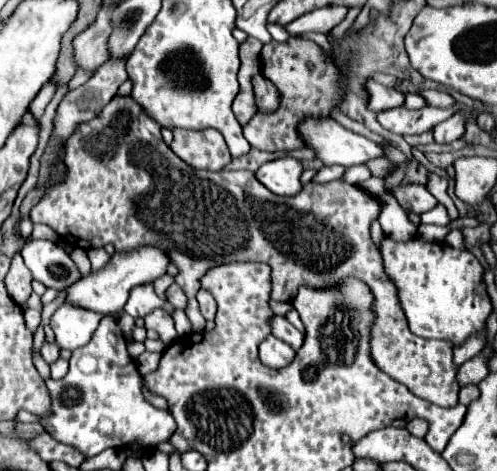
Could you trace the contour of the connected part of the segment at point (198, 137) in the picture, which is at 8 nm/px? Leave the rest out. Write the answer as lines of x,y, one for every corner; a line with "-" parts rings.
173,130
171,150
191,168
219,172
231,162
225,138
219,130

